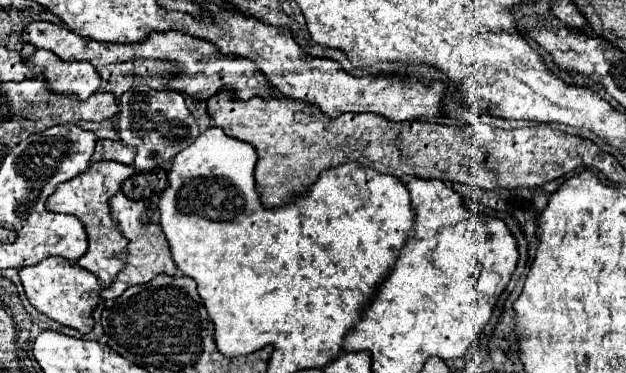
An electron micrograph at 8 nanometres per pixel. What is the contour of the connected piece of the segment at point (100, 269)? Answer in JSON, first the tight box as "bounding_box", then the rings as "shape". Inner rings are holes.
{"bounding_box":[46,161,136,287],"shape":[[[116,161],[92,163],[86,173],[80,173],[76,179],[62,183],[46,201],[46,207],[50,211],[76,215],[84,223],[86,233],[88,233],[88,251],[80,259],[80,267],[92,271],[102,287],[108,287],[116,279],[120,269],[124,267],[124,261],[118,255],[128,245],[128,239],[116,229],[116,225],[112,221],[108,201],[110,201],[110,197],[114,197],[116,191],[120,191],[122,183],[126,179],[130,179],[134,173],[136,173],[136,169],[132,165],[120,165]]]}

